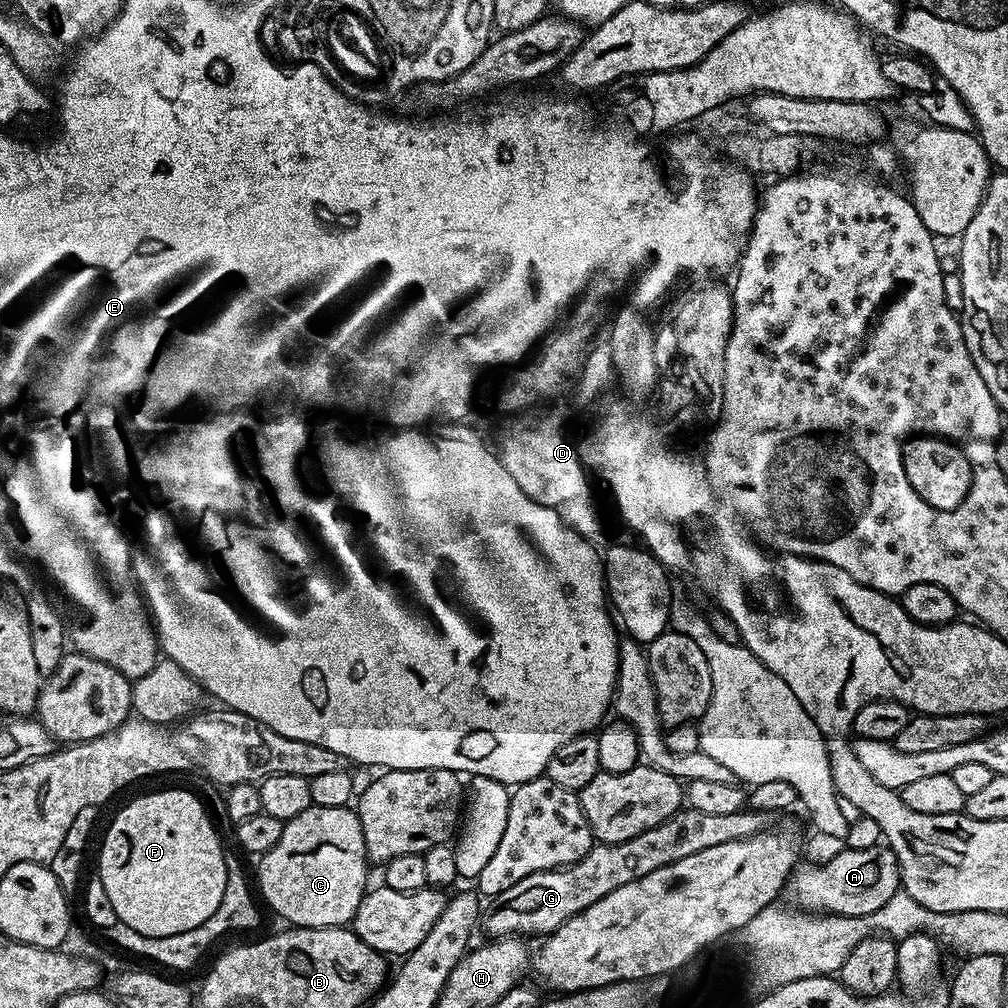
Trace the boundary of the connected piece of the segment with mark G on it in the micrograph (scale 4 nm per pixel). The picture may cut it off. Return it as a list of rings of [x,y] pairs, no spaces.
[[[685,807],[679,812],[675,812],[669,820],[654,826],[654,830],[646,830],[638,834],[638,838],[630,838],[621,844],[597,843],[577,864],[570,868],[555,868],[553,872],[539,872],[530,874],[530,878],[522,878],[510,890],[506,890],[495,901],[492,909],[485,911],[482,916],[482,932],[484,928],[485,937],[503,938],[505,936],[516,936],[529,938],[528,936],[547,937],[549,932],[562,926],[574,914],[586,910],[586,906],[594,906],[610,890],[618,890],[618,886],[626,886],[626,882],[640,880],[650,870],[658,870],[662,866],[670,866],[678,862],[678,858],[687,858],[689,854],[698,854],[698,850],[706,850],[706,846],[719,846],[722,842],[734,842],[747,836],[753,836],[756,832],[765,831],[769,827],[769,817],[763,812],[753,812],[751,810],[741,810],[734,814],[702,814],[698,810]]]

